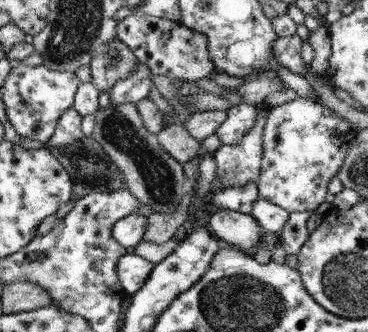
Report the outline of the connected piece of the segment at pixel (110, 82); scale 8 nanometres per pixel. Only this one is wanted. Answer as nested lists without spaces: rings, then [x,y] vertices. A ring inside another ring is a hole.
[[[116,38],[115,41],[110,41],[99,49],[89,64],[92,73],[91,82],[100,94],[109,93],[118,81],[128,78],[135,71],[137,62],[137,58],[131,55],[128,46]]]

